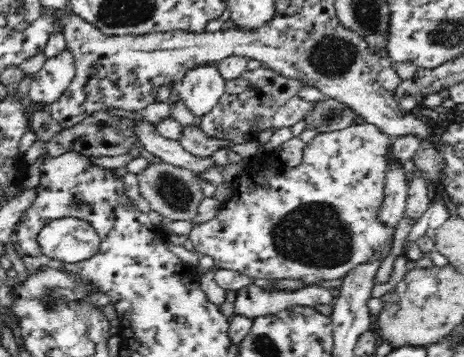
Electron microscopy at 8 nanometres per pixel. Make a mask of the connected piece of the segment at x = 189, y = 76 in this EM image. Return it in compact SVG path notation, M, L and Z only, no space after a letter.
M216 62L192 66L182 80L175 83L176 92L194 115L203 115L218 104L224 95L226 80Z

